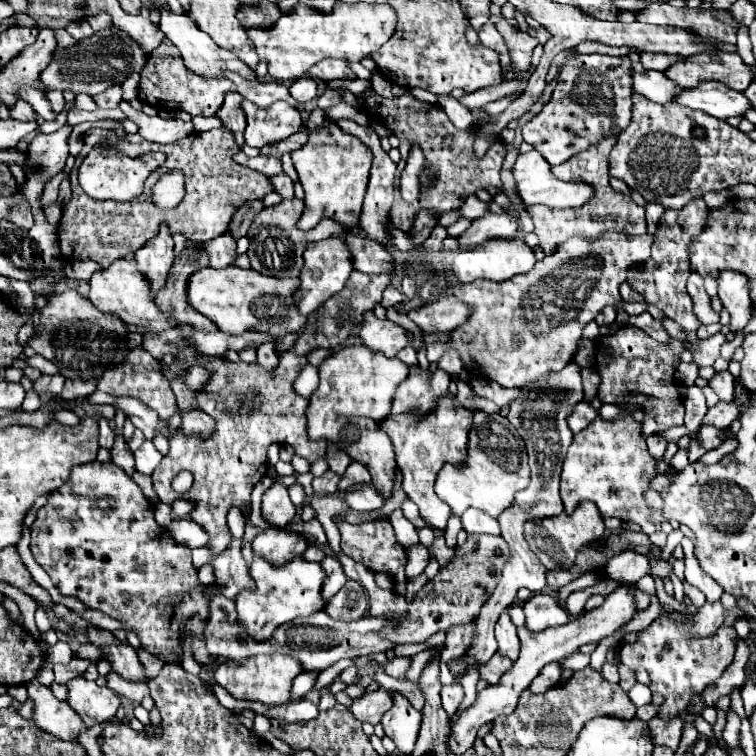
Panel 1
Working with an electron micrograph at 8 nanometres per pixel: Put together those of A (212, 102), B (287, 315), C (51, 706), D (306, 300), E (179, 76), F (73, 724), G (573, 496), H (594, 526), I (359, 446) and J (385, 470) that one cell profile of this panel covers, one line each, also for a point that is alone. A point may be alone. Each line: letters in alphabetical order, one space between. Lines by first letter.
A E
B
C F
D
G
H
I J

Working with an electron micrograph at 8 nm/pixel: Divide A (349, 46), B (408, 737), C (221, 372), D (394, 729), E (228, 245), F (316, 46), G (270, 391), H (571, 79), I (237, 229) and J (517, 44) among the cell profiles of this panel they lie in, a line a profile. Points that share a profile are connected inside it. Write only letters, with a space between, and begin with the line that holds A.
A F
B D
C G
E
H
I
J

